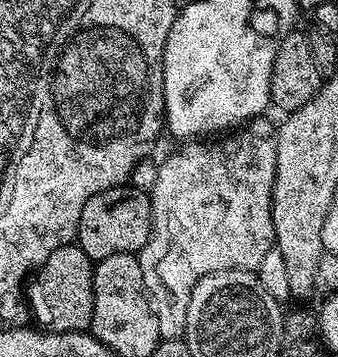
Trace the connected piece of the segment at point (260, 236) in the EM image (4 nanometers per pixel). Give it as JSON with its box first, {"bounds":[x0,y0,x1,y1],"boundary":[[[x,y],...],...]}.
{"bounds":[137,118,277,340],"boundary":[[[256,118],[247,121],[242,128],[236,128],[222,138],[215,138],[210,142],[191,142],[186,146],[179,146],[179,149],[167,161],[162,161],[159,164],[157,182],[152,184],[149,189],[151,197],[151,236],[137,255],[141,262],[143,285],[148,296],[151,297],[151,309],[155,312],[157,330],[162,339],[178,340],[184,335],[185,318],[189,310],[189,298],[193,294],[193,286],[197,286],[197,282],[201,282],[201,278],[205,278],[214,272],[224,272],[234,268],[258,269],[261,258],[265,258],[267,251],[274,245],[275,231],[273,230],[273,214],[271,213],[271,195],[273,194],[273,182],[275,181],[275,171],[277,170],[276,135],[277,128],[274,123],[271,125],[267,118]]]}

